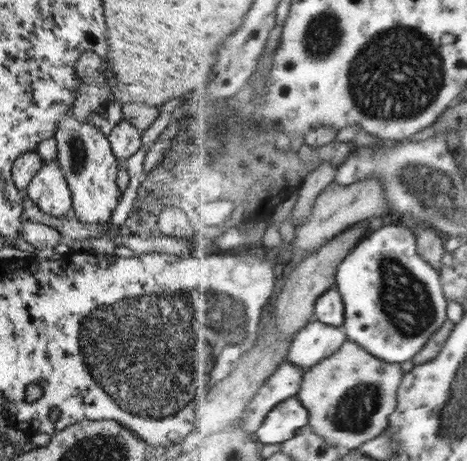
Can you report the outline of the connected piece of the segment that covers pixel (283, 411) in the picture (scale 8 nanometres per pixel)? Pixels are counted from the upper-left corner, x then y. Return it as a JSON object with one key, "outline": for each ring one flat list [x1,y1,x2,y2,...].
{"outline":[[296,397,278,403,261,423,256,439,263,444,278,444,296,436,302,427,310,424,310,412]]}

